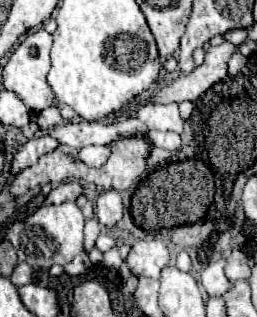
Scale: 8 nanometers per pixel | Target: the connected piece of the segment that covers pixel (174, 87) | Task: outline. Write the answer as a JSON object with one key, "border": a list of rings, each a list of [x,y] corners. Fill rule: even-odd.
{"border":[[[223,41],[217,47],[211,47],[205,55],[205,61],[201,67],[195,67],[189,75],[179,75],[177,79],[173,79],[171,83],[167,83],[157,95],[149,97],[149,99],[135,99],[137,107],[123,107],[121,111],[115,113],[115,117],[123,115],[123,113],[135,113],[141,105],[145,105],[145,101],[149,103],[183,103],[183,101],[195,101],[199,95],[203,95],[213,83],[221,81],[227,75],[227,61],[229,57],[237,51],[237,47],[233,47],[231,43]]]}

